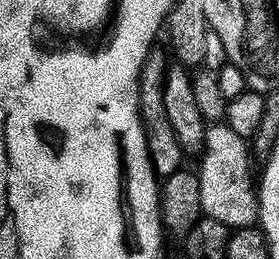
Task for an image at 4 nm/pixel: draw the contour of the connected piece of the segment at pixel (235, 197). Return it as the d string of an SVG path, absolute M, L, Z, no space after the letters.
M212 124L205 129L204 149L199 158L203 213L229 228L251 227L260 213L260 199L254 174L252 178L254 159L249 143L227 124Z

